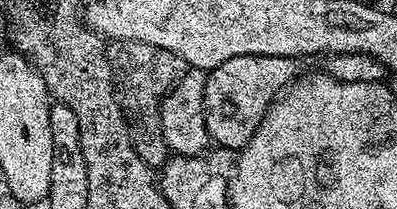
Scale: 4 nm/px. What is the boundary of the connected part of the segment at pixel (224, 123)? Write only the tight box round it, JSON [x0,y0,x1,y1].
[203,56,299,150]

